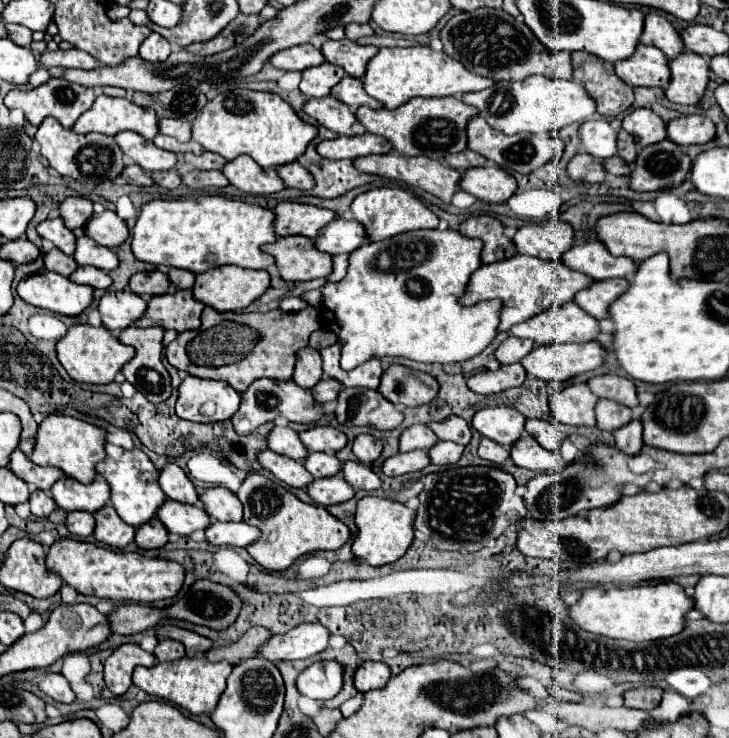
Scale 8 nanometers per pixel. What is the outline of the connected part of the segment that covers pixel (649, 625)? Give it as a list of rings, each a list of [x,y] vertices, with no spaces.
[[[658,583],[658,585],[638,585],[630,589],[620,587],[584,587],[576,605],[568,607],[568,617],[584,631],[594,635],[604,635],[610,639],[624,639],[624,641],[656,641],[678,635],[684,625],[684,615],[694,607],[694,601],[686,597],[682,585]]]

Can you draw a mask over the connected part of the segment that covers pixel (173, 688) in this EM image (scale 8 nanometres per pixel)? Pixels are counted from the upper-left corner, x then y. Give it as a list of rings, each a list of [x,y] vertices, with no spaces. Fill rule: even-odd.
[[[182,657],[174,663],[158,663],[154,667],[136,667],[134,675],[132,675],[132,683],[156,697],[162,697],[186,711],[190,711],[192,715],[210,715],[214,711],[214,707],[218,705],[220,695],[226,689],[226,679],[232,673],[232,665],[226,661],[218,661],[218,663],[210,663],[204,657]]]

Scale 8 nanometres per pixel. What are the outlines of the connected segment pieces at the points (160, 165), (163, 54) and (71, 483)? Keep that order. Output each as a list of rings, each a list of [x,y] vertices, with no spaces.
[[[122,131],[116,137],[116,143],[122,147],[124,155],[140,165],[144,171],[152,173],[152,171],[170,171],[174,169],[178,157],[176,153],[158,149],[152,141],[146,141],[144,137],[140,137],[138,133],[130,133],[130,131]]]
[[[152,33],[148,39],[144,39],[144,43],[140,45],[140,57],[150,61],[150,63],[162,63],[168,59],[168,55],[172,53],[172,47],[170,43],[158,35],[158,33]]]
[[[62,475],[50,489],[50,495],[58,507],[64,511],[88,511],[94,513],[100,507],[104,507],[110,501],[110,487],[102,483],[102,479],[94,479],[88,485],[78,483],[76,479],[70,479]]]

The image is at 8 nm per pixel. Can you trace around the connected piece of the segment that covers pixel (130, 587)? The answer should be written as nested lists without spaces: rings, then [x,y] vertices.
[[[76,539],[56,541],[46,555],[46,563],[58,573],[64,583],[72,585],[82,595],[94,595],[112,601],[136,601],[154,603],[160,599],[172,599],[184,585],[184,567],[176,561],[148,559],[140,553],[122,553],[98,547],[94,543],[84,543]]]

